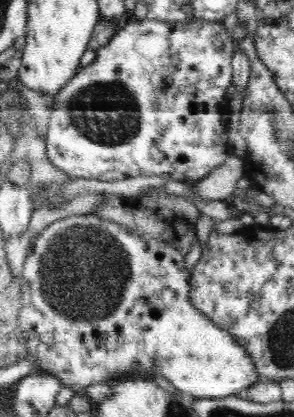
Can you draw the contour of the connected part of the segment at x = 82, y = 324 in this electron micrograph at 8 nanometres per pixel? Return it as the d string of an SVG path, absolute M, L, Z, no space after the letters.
M94 215L68 216L63 220L52 222L35 238L32 252L25 258L21 279L21 309L19 327L23 330L28 344L28 356L37 360L36 373L51 374L59 379L64 387L70 388L75 394L83 394L92 384L110 383L124 376L145 376L160 374L168 382L172 382L177 390L187 392L194 398L222 398L236 395L256 384L260 378L256 367L244 348L234 337L220 328L207 315L190 303L191 273L186 271L184 253L172 243L154 237L134 235L128 227Z

